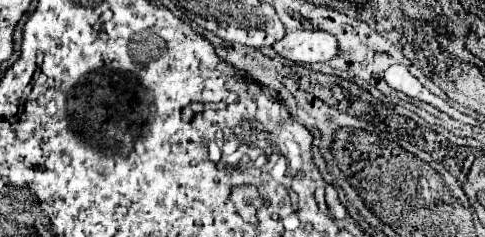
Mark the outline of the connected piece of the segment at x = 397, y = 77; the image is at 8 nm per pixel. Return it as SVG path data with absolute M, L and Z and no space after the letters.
M391 65L391 67L385 71L385 81L387 81L387 85L391 85L393 89L397 89L397 91L409 95L409 97L429 101L429 103L433 103L435 107L439 107L439 109L443 109L443 111L453 111L447 103L443 103L443 101L437 99L427 87L423 87L423 85L419 83L419 79L413 77L405 65Z

